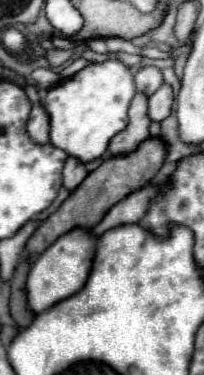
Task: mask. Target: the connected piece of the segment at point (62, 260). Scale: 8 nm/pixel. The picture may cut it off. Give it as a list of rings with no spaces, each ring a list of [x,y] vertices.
[[[80,228],[60,236],[50,248],[46,248],[30,266],[30,272],[26,278],[28,308],[34,314],[42,314],[44,310],[52,308],[60,300],[66,300],[74,292],[78,292],[90,272],[90,260],[94,256],[94,248],[96,248],[96,240],[90,240],[90,234]]]

